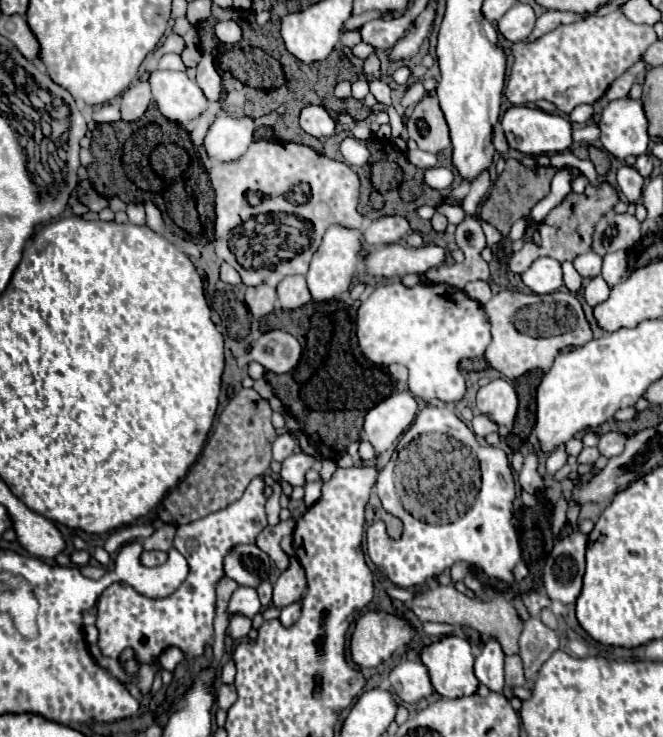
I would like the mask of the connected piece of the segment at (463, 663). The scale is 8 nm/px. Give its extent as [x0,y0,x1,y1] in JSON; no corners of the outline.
[420,635,478,699]

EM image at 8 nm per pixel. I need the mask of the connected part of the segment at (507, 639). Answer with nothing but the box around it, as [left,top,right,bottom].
[410,585,522,655]

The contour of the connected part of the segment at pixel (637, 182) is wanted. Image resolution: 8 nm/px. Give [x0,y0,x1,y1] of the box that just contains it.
[618,167,644,214]

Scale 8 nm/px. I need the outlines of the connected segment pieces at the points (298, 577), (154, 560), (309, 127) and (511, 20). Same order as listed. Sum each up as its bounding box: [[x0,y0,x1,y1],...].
[[272,557,306,609],[140,551,168,567],[300,105,336,139],[498,5,536,43]]

